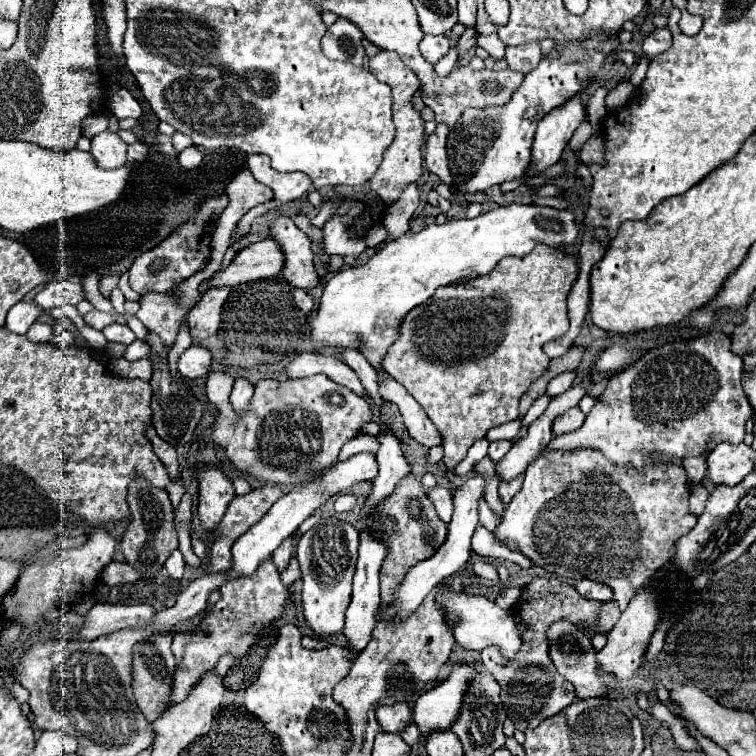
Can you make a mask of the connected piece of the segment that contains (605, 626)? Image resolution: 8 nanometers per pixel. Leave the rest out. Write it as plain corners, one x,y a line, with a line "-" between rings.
606,602
606,606
600,610
600,622
596,624
598,632
608,632
620,618
620,610
616,602

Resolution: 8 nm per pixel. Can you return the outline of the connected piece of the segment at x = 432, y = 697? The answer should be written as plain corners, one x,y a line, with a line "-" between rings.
462,664
458,670
452,670
450,676
430,692
422,694
414,706
414,722
422,730
424,738
432,730
446,730
454,724
456,714
460,712
462,696
466,684
470,682
472,668

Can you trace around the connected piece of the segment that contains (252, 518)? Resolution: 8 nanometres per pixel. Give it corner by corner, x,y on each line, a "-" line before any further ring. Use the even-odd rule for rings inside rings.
264,486
252,490
246,496
236,496
230,502
222,522
218,524
214,546
210,548
210,572
224,572
232,566
230,548
234,540
242,536
252,524
256,524
266,514
266,510
284,494
286,490
282,490
282,486

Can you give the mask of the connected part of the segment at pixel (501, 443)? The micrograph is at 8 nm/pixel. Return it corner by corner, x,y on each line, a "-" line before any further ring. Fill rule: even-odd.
498,440
498,442
490,442
490,450
488,450
488,456
492,460
502,460
506,456
506,452
512,448
512,442
510,440

